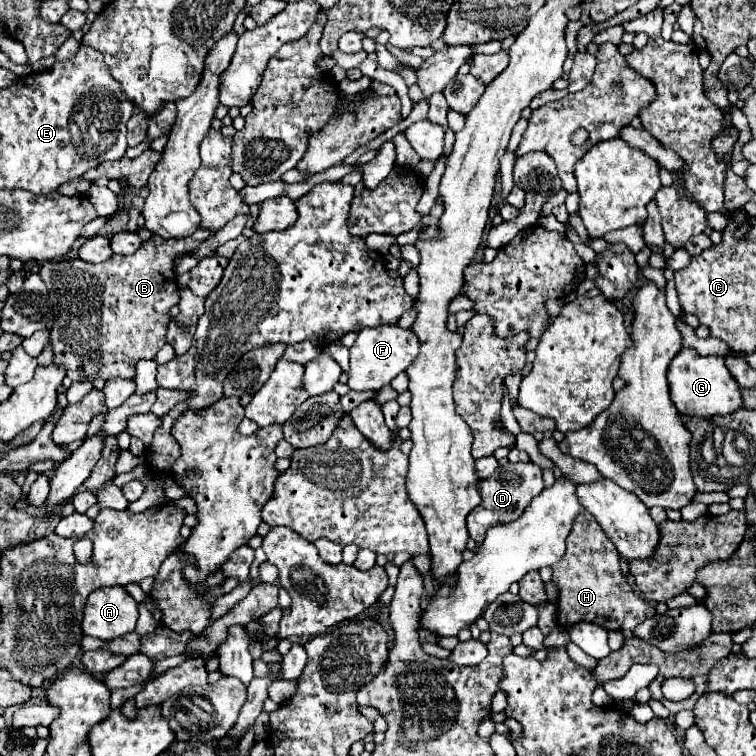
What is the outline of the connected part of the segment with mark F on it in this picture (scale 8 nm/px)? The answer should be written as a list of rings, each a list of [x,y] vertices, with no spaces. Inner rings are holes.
[[[382,325],[374,329],[362,329],[350,347],[350,371],[348,371],[348,387],[354,391],[378,391],[388,385],[396,375],[404,373],[418,357],[418,341],[414,333],[408,329],[400,329],[398,325]]]

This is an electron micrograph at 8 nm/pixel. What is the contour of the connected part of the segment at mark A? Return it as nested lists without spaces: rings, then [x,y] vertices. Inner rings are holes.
[[[102,587],[90,593],[84,605],[82,633],[112,641],[134,631],[138,619],[138,605],[124,587]]]

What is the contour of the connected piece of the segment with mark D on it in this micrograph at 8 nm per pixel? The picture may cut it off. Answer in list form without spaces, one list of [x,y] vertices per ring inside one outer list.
[[[504,463],[488,479],[482,479],[478,489],[482,503],[476,509],[472,509],[468,515],[468,533],[480,545],[490,527],[518,519],[524,513],[524,509],[530,505],[530,501],[538,493],[542,493],[544,489],[542,469],[534,463]]]

